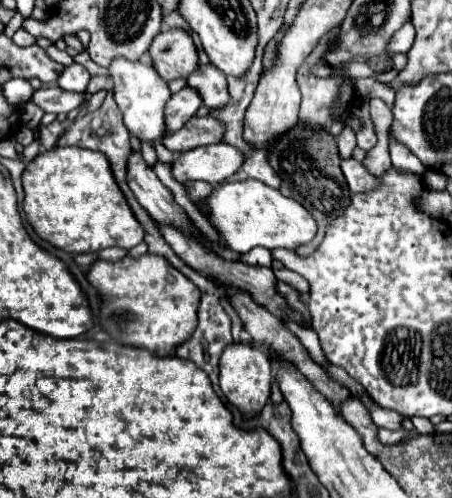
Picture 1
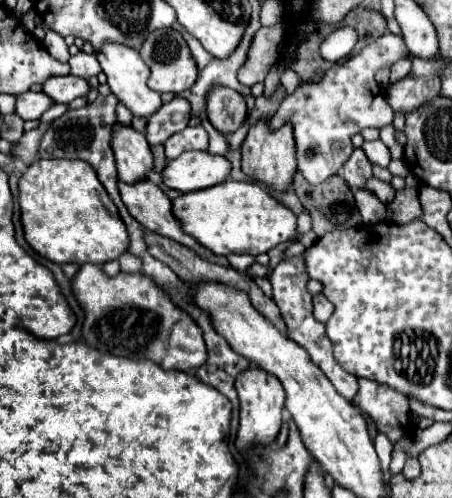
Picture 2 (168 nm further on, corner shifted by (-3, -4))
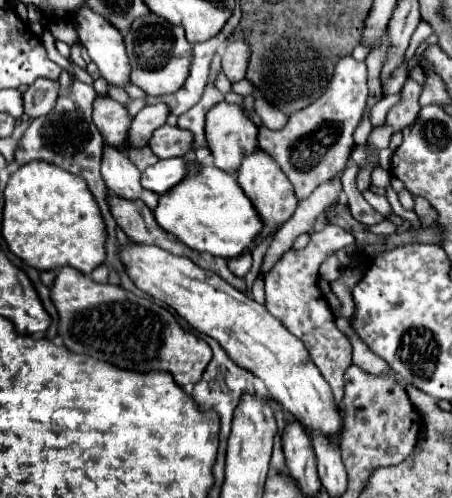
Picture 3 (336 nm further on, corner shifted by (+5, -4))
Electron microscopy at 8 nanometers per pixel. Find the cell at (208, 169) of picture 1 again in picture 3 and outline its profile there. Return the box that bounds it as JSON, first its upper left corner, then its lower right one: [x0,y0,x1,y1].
[142,157,188,195]

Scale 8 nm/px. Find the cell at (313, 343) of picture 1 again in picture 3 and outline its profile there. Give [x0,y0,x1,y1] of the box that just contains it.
[228,255,252,275]

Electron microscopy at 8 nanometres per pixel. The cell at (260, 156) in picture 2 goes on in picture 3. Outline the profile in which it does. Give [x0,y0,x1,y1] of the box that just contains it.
[236,151,298,247]

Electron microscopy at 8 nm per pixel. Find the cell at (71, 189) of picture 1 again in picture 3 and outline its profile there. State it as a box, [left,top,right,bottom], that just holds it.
[2,161,106,275]

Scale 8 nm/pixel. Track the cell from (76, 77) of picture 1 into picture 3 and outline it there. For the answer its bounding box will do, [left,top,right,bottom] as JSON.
[22,79,60,119]

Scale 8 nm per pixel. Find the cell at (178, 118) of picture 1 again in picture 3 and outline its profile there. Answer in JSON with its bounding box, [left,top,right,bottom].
[128,103,168,149]

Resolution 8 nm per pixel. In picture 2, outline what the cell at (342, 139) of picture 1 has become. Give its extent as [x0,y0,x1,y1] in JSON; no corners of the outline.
[340,149,372,189]

